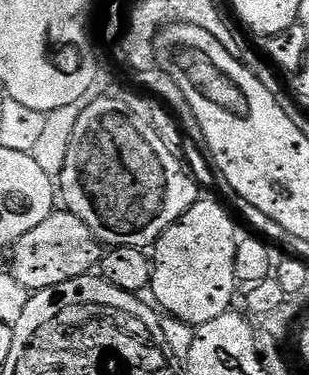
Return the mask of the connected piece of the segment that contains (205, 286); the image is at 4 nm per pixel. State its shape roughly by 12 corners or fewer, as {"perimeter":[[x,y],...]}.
{"perimeter":[[197,201],[152,247],[152,301],[194,328],[230,313],[237,226]]}

